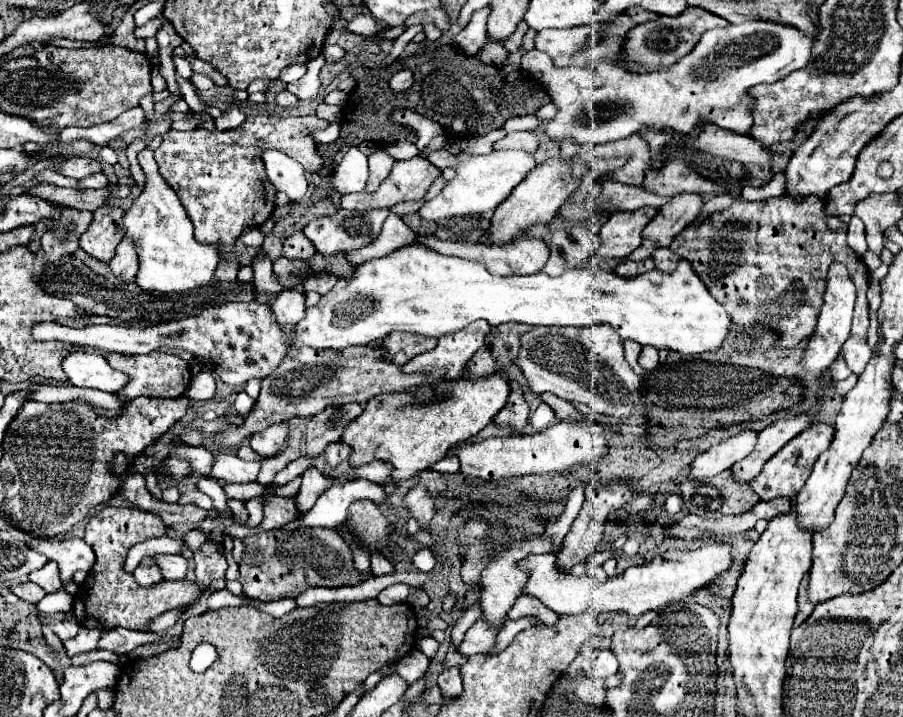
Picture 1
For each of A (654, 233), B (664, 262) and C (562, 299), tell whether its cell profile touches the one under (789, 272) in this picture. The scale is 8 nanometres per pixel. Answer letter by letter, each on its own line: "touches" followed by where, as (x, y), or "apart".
A: touches (678, 234)
B: touches (674, 252)
C: touches (707, 287)

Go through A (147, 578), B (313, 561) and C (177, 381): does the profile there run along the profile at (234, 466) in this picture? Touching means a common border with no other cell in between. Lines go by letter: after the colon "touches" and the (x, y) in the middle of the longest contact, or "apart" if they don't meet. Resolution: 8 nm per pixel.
A: apart
B: apart
C: apart

